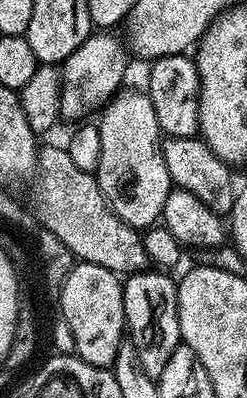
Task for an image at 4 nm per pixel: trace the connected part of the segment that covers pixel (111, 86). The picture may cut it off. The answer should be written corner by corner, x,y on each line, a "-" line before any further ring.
94,31
90,33
89,38
67,59
61,62
61,98
59,107
61,108
61,117
64,120
80,122
91,109
104,106
105,102
122,88
121,80
125,77
125,72
129,69
131,54
127,48
126,42
120,36
116,37
113,31

